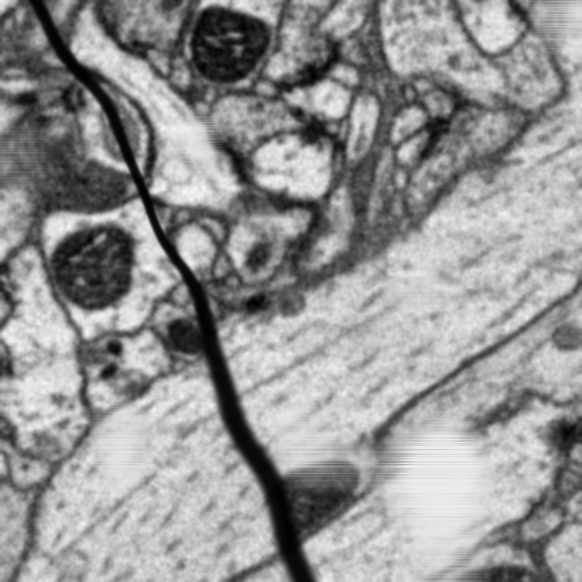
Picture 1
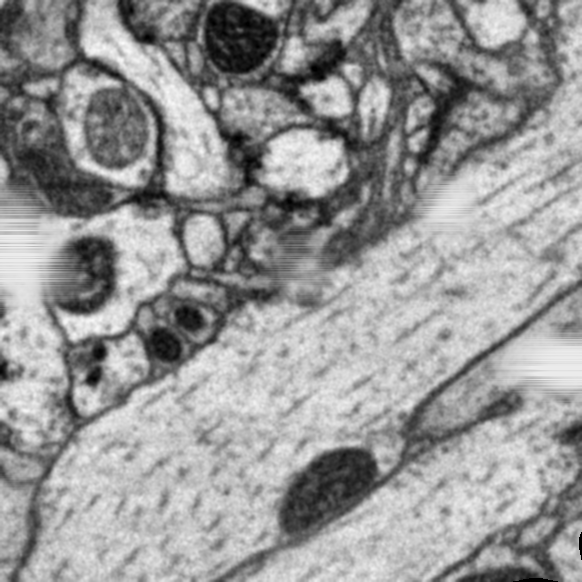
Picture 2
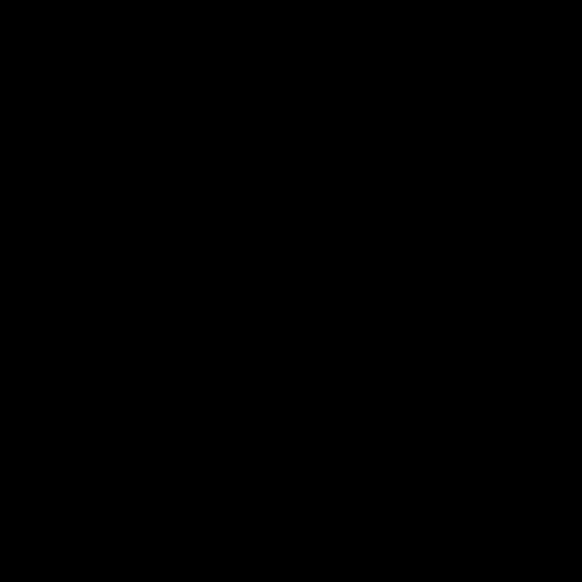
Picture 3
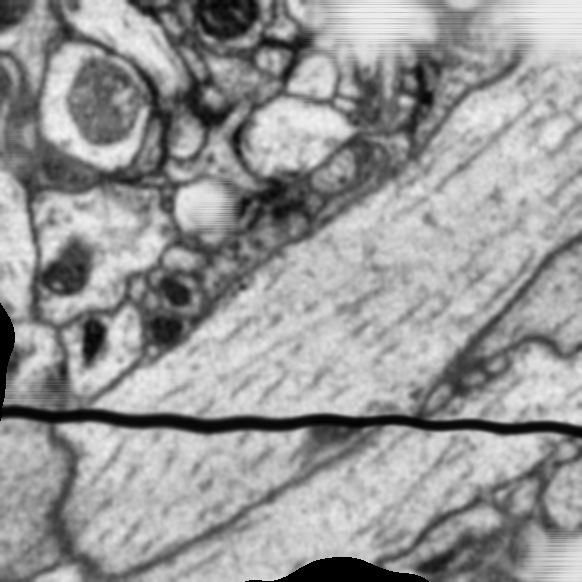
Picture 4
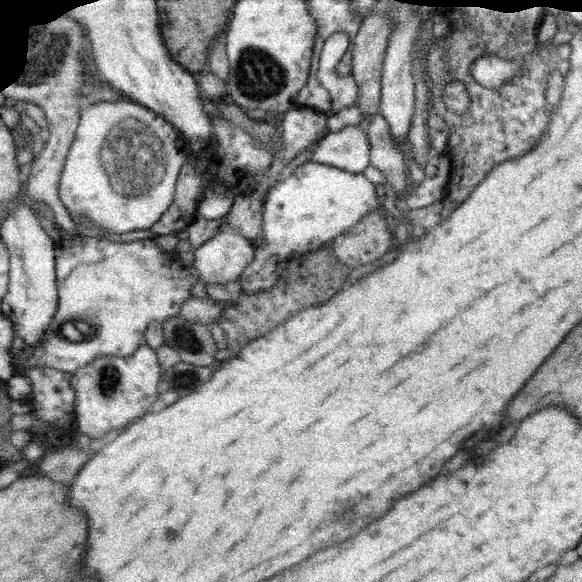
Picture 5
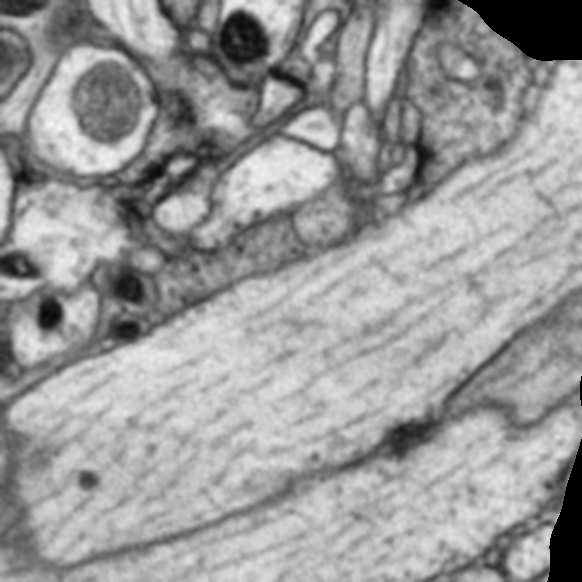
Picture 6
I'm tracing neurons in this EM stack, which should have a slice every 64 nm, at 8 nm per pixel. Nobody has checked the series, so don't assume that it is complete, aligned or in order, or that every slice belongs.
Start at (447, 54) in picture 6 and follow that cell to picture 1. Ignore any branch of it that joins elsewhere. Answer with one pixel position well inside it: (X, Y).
(496, 23)

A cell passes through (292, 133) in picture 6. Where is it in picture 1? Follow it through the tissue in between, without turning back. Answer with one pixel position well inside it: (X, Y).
(323, 100)

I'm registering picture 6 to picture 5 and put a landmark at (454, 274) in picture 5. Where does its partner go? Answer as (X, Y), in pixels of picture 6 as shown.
(408, 266)

